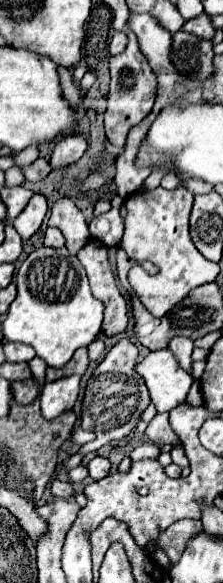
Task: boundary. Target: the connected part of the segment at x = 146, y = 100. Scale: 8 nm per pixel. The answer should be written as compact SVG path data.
M129 31L129 43L127 49L115 57L109 59L109 69L111 69L111 85L109 85L109 95L107 95L107 111L105 111L105 135L107 139L123 147L125 137L133 125L143 121L143 117L151 111L153 107L153 97L157 89L157 77L151 71L147 59L143 57L137 37Z

